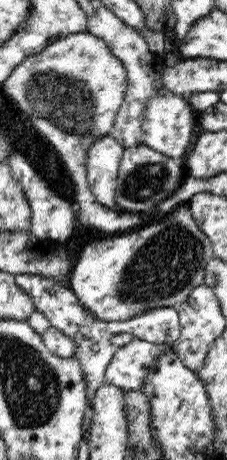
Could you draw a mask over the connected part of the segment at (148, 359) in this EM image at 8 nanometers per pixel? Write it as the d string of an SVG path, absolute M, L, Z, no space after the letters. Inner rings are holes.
M133 339L129 345L121 347L109 362L106 382L125 391L143 391L145 379L156 361L170 353L175 353L175 343L155 344Z

